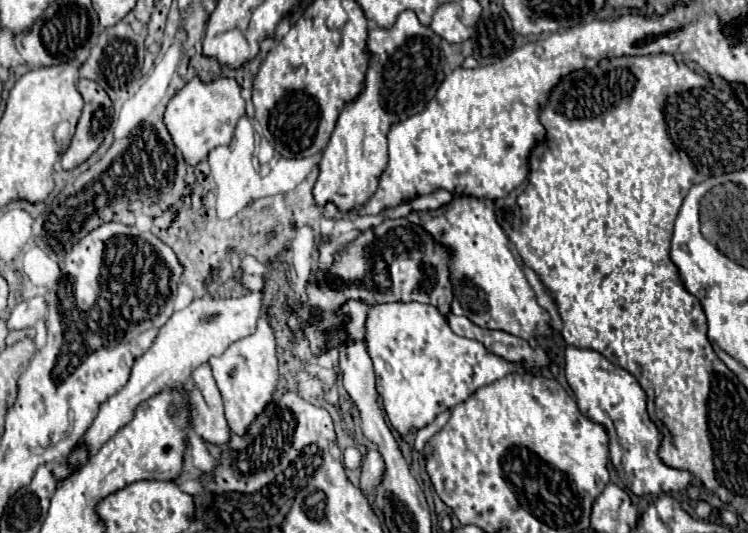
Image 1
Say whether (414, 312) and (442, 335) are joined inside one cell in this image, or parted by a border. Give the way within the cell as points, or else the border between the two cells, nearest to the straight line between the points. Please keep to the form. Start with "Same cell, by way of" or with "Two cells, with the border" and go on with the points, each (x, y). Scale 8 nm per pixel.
Same cell, by way of (432, 331), (440, 338)

